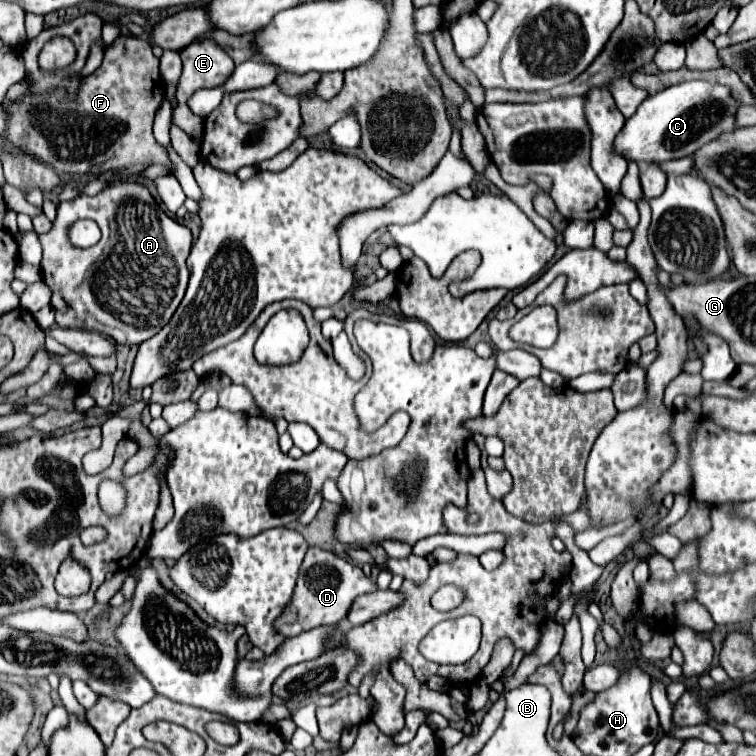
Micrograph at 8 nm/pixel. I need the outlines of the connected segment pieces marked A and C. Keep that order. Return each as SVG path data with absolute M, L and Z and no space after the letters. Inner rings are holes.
M115 181L99 197L81 195L59 203L51 231L41 235L39 241L43 245L43 281L51 289L51 306L61 327L97 331L97 323L101 323L101 331L117 343L139 345L169 323L185 295L189 281L185 261L193 247L193 235L187 227L169 219L147 187L135 181ZM77 219L93 219L103 231L95 247L79 249L71 245L69 227Z
M685 81L671 85L657 95L649 95L629 117L613 141L613 151L635 163L663 163L689 157L721 133L735 129L735 111L739 101L731 97L725 85L709 81Z

